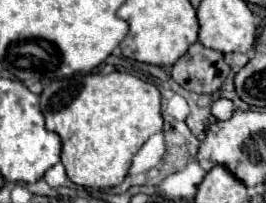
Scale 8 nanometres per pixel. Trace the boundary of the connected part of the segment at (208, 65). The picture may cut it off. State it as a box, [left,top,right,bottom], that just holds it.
[172,43,230,93]

